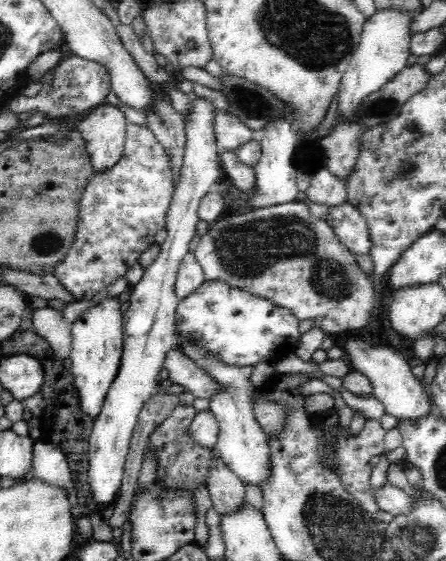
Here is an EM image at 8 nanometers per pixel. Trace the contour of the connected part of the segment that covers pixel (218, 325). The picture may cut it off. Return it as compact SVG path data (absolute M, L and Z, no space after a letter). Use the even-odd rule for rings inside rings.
M219 280L204 281L199 288L195 289L195 292L178 301L174 327L175 336L191 337L215 360L239 367L255 366L260 362L276 363L296 350L297 341L301 336L299 319L291 310L275 306L262 296L229 286Z

